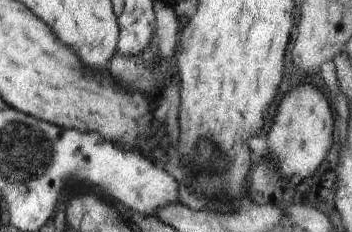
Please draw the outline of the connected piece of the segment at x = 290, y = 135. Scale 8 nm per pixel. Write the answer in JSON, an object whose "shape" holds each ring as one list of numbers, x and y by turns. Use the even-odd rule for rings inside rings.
{"shape":[[299,85,293,91,289,91,277,111,275,123,267,135,269,149,275,155,277,169,283,177,307,177,313,175,323,159,327,157,327,151,333,143,333,115,327,99,321,95,321,91,313,89,311,85]]}

